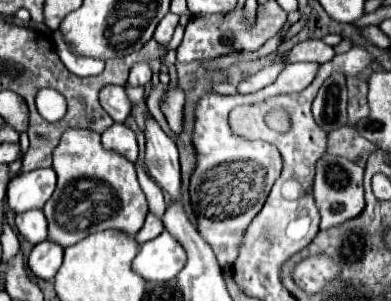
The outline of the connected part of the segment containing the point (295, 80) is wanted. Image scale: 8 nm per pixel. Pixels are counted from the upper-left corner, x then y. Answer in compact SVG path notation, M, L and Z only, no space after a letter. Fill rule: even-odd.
M298 62L286 66L278 80L254 94L220 96L216 92L206 94L196 106L196 126L194 126L194 146L198 152L198 166L190 180L192 208L198 216L198 230L212 246L222 268L230 268L238 258L238 246L242 244L242 234L254 216L262 210L272 184L282 172L282 156L276 146L264 142L244 142L236 138L228 126L228 114L240 104L258 104L276 94L302 92L318 74L316 62Z

